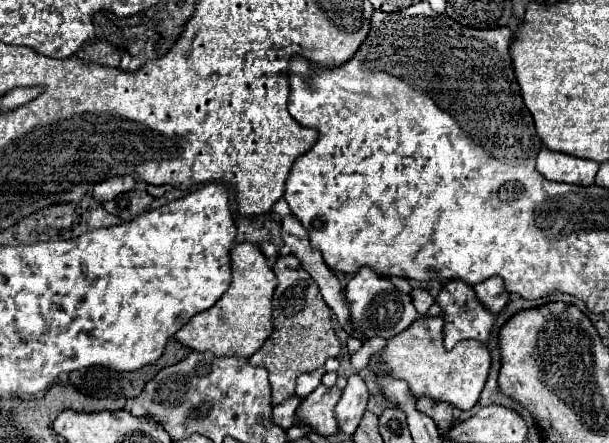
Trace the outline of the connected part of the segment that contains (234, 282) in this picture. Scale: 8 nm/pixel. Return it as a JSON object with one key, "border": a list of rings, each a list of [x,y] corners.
{"border":[[[239,243],[231,249],[231,285],[227,293],[203,313],[197,313],[181,331],[177,331],[175,339],[193,349],[193,351],[213,351],[215,357],[239,357],[247,359],[259,351],[263,341],[271,335],[271,299],[277,279],[269,261],[261,253],[259,245]]]}

